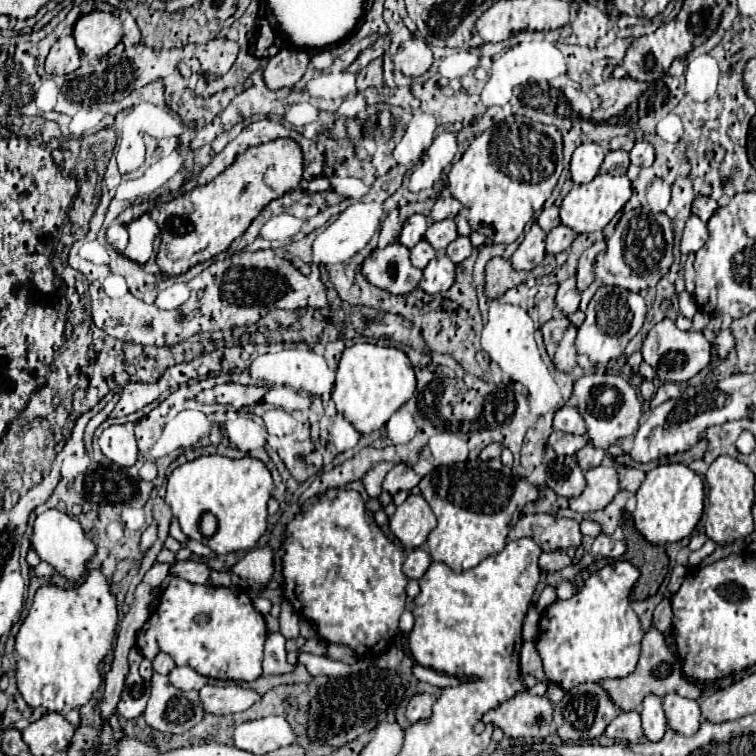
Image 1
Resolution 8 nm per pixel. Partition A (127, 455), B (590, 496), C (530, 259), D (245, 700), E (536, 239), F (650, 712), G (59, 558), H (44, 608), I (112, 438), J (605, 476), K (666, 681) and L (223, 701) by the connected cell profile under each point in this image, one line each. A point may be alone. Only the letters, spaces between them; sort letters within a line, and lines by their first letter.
A I
B J
C E
D L
F
G
H
K

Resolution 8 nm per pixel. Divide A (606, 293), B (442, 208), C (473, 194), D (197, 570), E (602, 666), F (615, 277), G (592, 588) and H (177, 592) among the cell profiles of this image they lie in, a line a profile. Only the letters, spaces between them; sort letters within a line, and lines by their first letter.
A
B
C
D
E G
F
H

